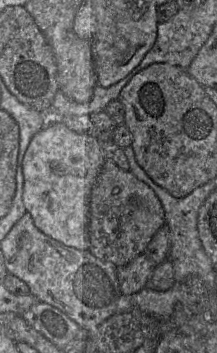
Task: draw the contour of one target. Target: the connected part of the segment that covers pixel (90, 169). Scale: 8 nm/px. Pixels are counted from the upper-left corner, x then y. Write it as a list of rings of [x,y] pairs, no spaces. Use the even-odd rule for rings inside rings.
[[[50,123],[36,133],[27,147],[23,163],[23,203],[34,225],[45,235],[78,250],[89,249],[88,217],[90,194],[105,162],[101,143],[93,135],[78,134],[63,123]]]

